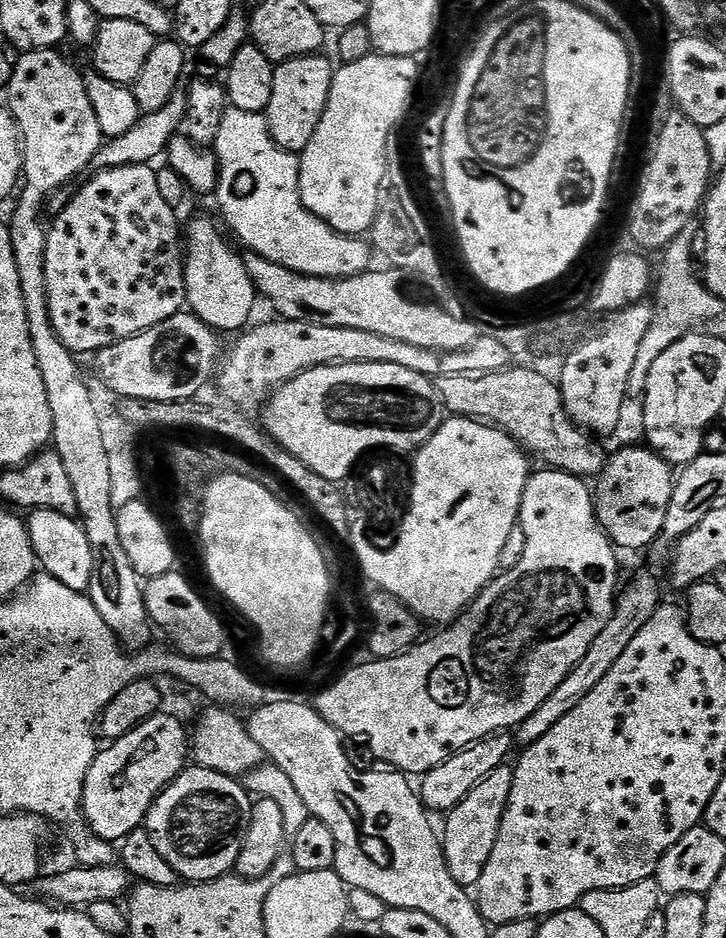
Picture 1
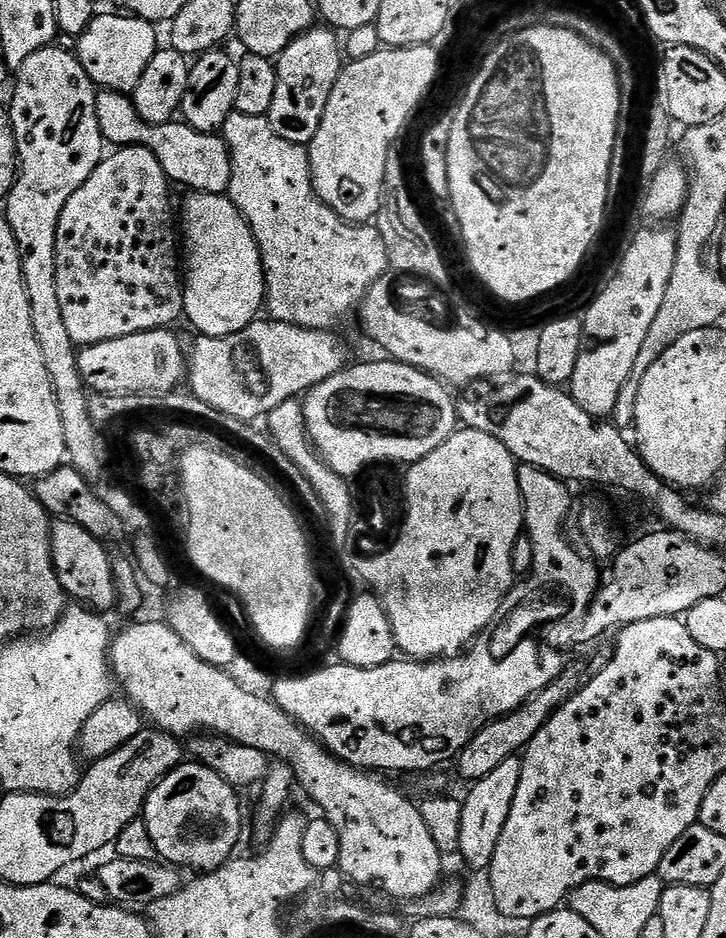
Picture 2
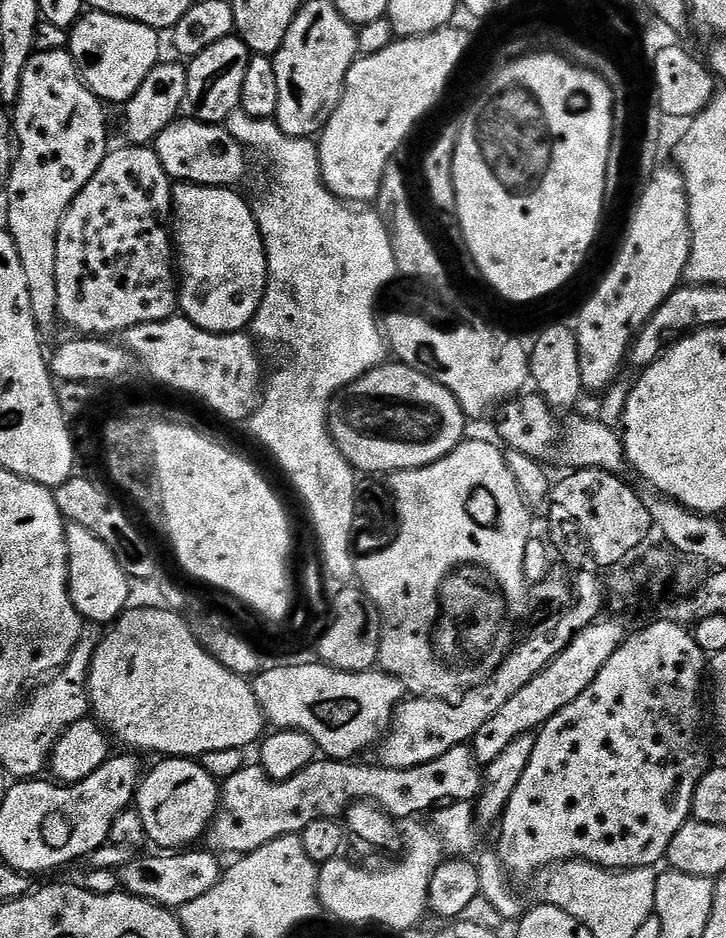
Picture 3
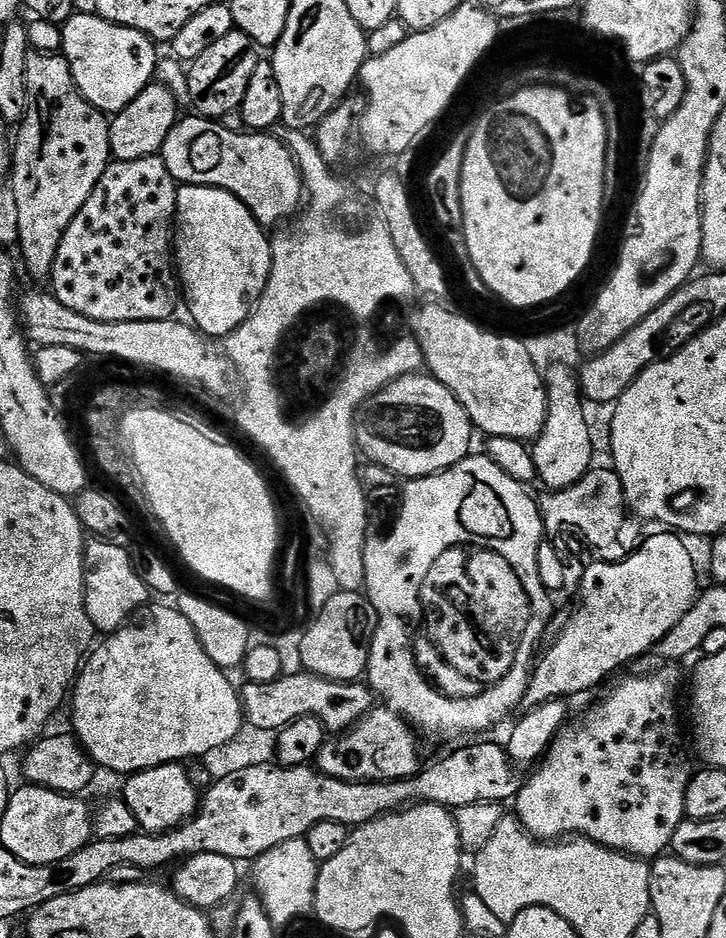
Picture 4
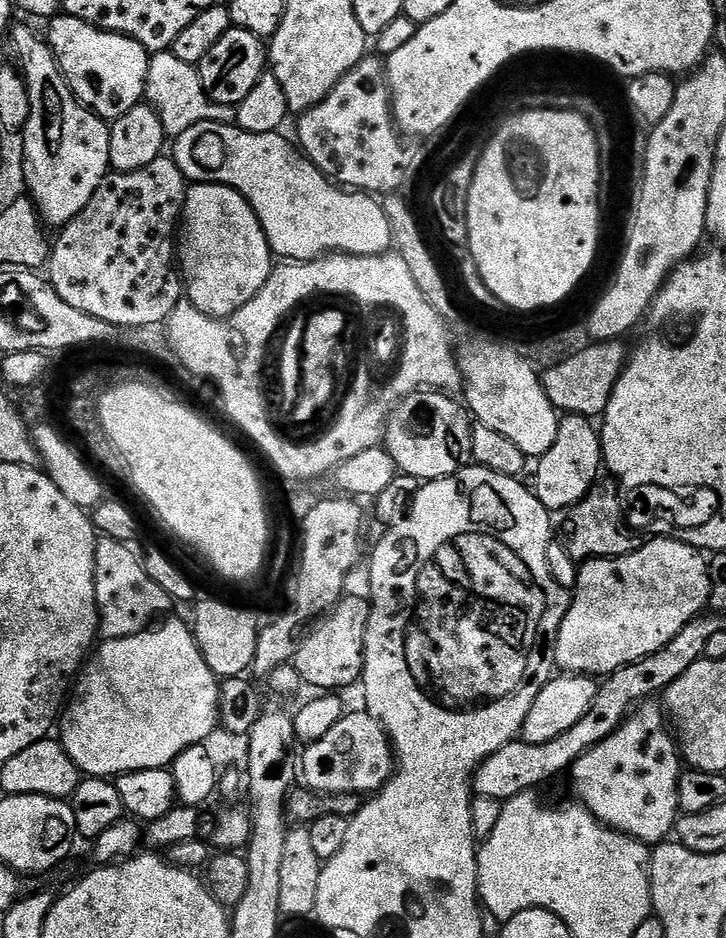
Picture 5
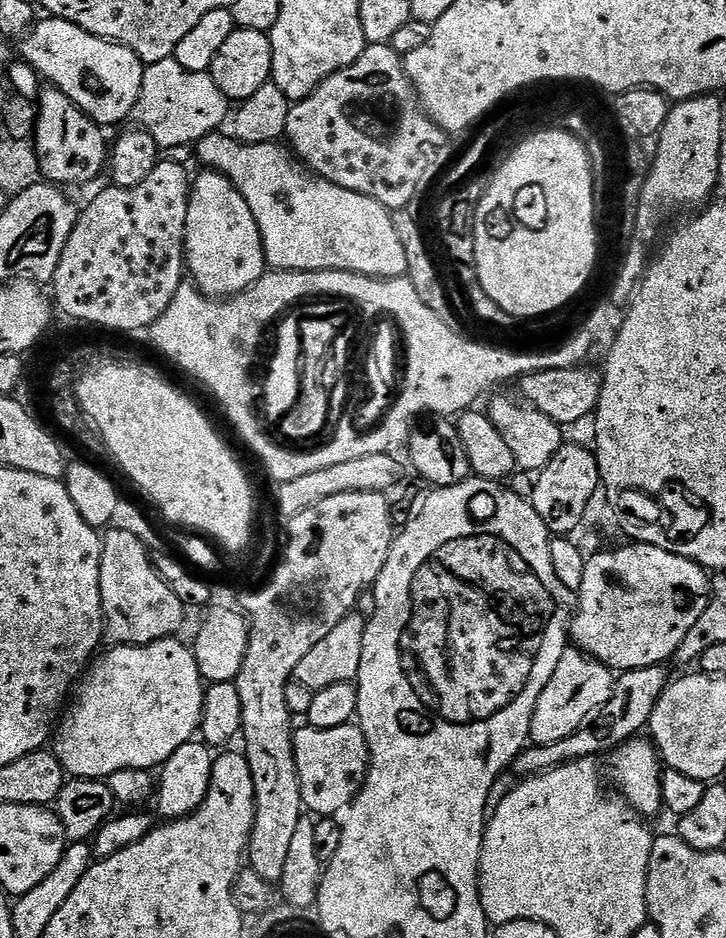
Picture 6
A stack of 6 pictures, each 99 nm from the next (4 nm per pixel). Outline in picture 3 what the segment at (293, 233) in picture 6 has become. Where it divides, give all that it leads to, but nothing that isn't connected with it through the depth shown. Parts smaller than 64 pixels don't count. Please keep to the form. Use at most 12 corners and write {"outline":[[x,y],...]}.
{"outline":[[177,118],[154,147],[173,181],[227,188],[249,153],[227,127]]}

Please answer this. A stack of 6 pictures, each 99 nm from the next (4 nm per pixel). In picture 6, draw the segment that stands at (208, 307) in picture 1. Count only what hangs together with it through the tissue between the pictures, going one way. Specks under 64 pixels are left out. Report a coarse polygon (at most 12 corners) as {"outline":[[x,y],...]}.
{"outline":[[220,172],[191,181],[186,268],[206,296],[266,271],[242,194]]}

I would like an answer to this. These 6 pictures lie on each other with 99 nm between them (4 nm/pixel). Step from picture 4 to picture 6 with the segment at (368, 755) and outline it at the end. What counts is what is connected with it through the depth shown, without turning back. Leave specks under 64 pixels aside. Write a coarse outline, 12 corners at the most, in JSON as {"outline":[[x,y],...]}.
{"outline":[[359,723],[297,727],[305,809],[336,818],[368,777]]}

